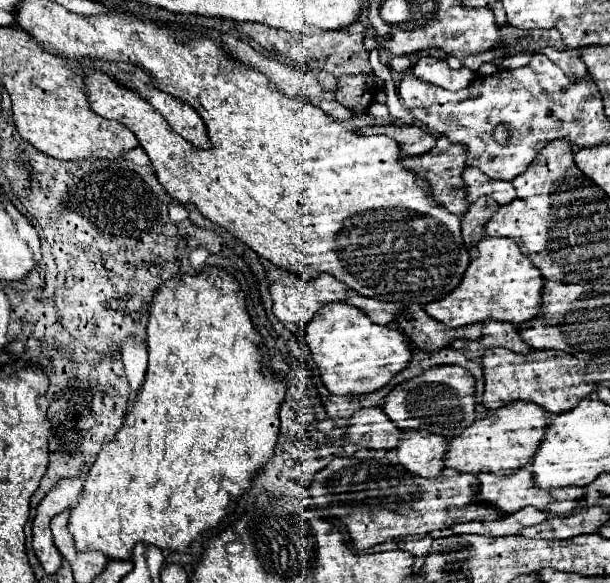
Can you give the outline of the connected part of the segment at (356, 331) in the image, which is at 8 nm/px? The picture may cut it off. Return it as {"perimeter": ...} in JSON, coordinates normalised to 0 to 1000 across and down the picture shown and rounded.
{"perimeter":[[[534,520],[502,557],[498,588],[511,599],[528,657],[548,678],[593,678],[630,664],[672,619],[666,578],[636,557],[610,554],[597,533],[570,520]]]}

